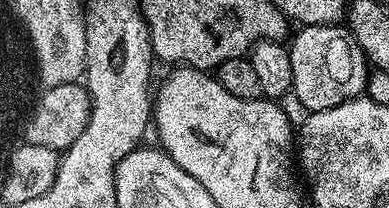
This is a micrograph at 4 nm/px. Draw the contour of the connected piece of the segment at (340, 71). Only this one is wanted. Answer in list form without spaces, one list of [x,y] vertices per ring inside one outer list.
[[[346,25],[305,26],[298,32],[289,42],[293,64],[291,88],[307,111],[337,108],[337,104],[345,104],[366,91],[369,63]]]

